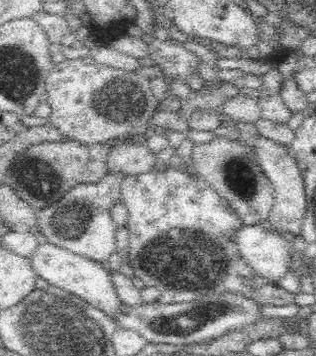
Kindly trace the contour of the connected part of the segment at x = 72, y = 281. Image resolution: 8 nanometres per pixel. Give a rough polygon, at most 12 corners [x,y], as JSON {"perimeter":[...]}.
{"perimeter":[[50,243],[29,262],[49,285],[117,322],[123,302],[106,265]]}

